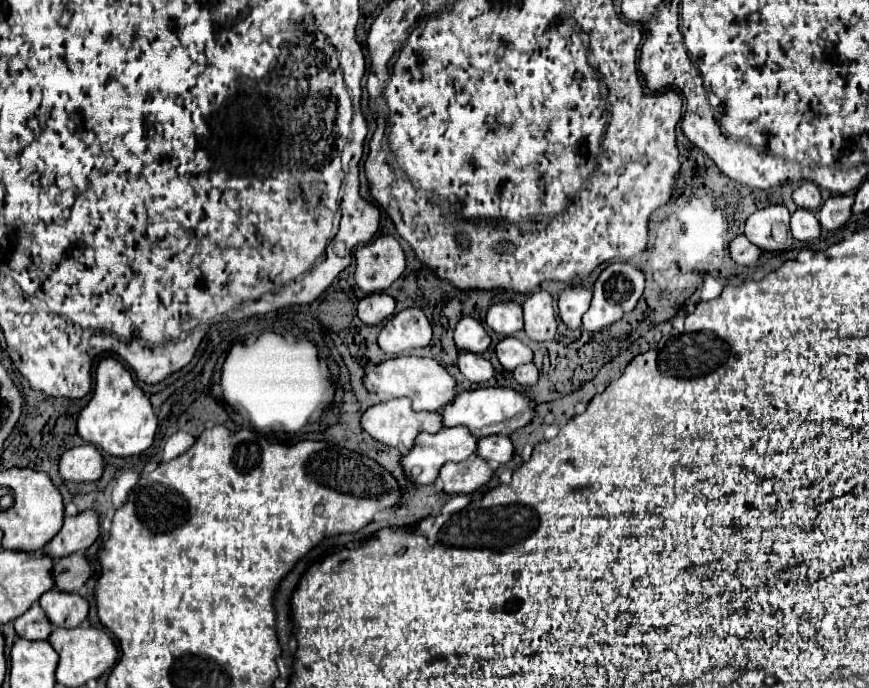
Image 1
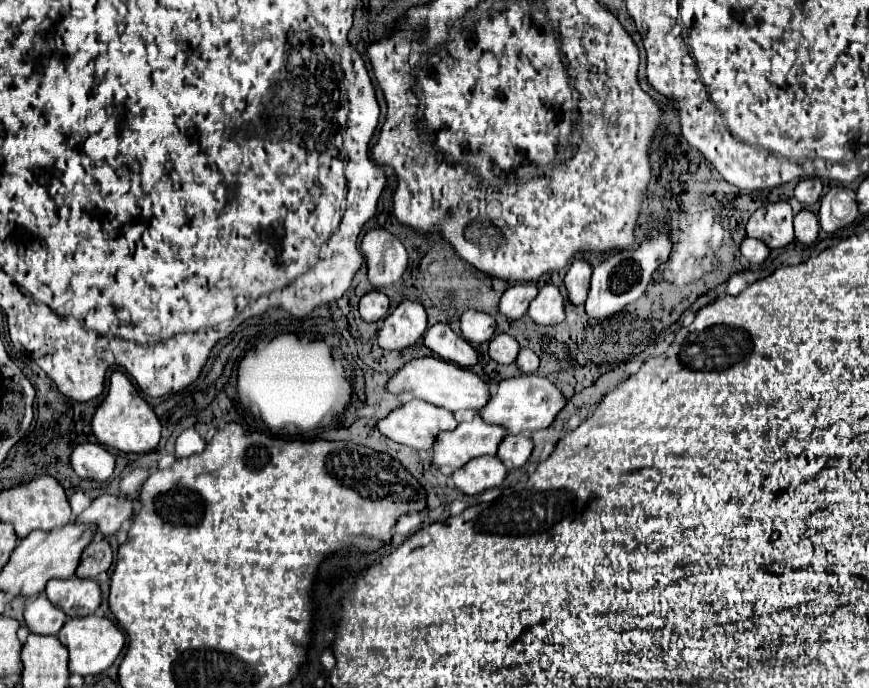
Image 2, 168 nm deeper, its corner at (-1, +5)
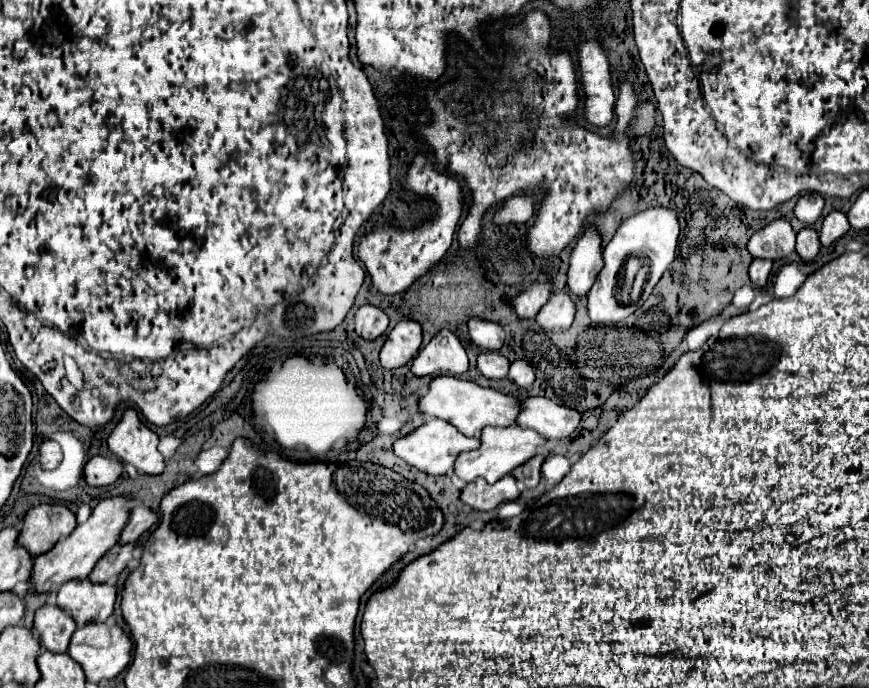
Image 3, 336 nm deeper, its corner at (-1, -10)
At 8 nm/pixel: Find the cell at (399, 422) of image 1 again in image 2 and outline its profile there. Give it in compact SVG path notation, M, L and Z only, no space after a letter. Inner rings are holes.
M419 399L407 401L377 421L381 435L417 451L429 449L439 431L449 431L455 427L457 421L453 419L451 411Z

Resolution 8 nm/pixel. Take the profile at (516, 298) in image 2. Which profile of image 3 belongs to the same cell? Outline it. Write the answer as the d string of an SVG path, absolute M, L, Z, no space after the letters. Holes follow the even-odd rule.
M535 282L525 292L521 292L513 300L513 306L519 318L533 318L541 310L541 306L549 300L551 290L553 290L551 282Z

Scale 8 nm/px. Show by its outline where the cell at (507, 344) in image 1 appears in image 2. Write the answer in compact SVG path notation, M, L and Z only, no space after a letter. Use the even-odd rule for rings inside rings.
M497 335L491 343L489 343L489 357L495 359L501 365L509 365L517 361L519 355L519 343L515 337L511 335Z

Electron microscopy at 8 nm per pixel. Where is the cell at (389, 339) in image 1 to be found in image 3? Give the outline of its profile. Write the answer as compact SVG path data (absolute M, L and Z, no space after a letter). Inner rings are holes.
M401 320L389 334L381 348L381 364L387 370L405 366L417 356L421 346L421 326L413 320Z

